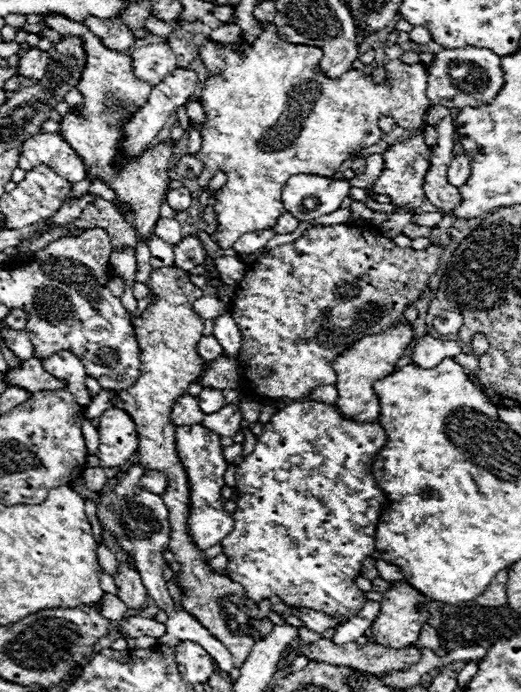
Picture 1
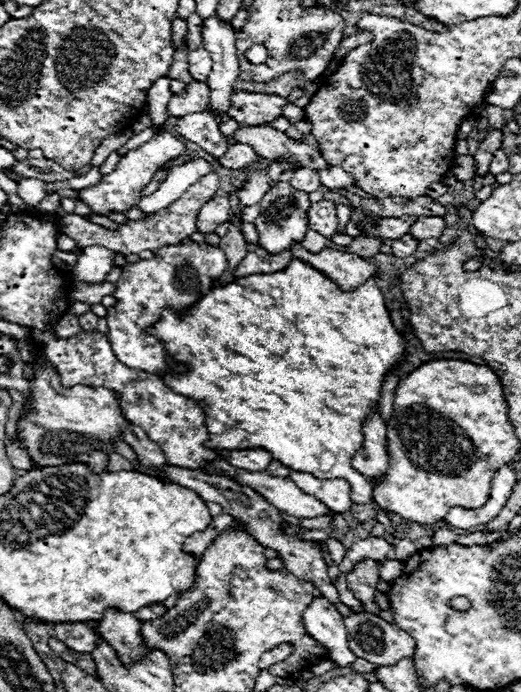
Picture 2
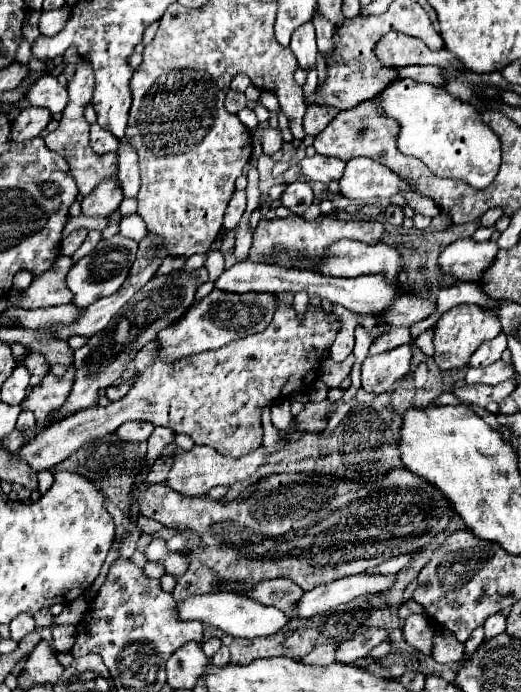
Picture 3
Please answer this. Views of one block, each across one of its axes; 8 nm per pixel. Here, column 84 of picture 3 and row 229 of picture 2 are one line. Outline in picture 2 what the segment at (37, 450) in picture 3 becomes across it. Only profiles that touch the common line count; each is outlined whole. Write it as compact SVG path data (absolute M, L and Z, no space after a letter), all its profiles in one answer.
M420 216L412 226L410 226L410 236L416 240L426 240L426 238L440 238L446 228L444 218L440 216Z

